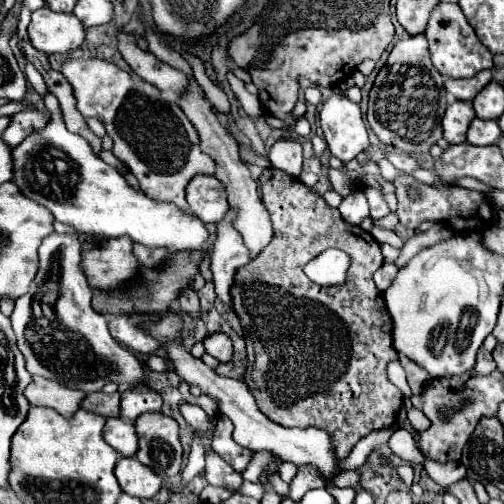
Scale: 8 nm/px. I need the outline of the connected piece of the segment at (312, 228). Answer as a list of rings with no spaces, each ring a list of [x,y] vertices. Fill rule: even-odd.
[[[265,169],[259,181],[263,205],[271,215],[275,235],[259,257],[243,265],[235,277],[233,307],[241,319],[251,357],[245,383],[261,413],[271,421],[283,427],[319,427],[327,431],[333,437],[337,459],[345,459],[359,439],[373,431],[389,429],[403,405],[403,393],[387,379],[387,363],[397,359],[397,353],[393,349],[383,293],[373,283],[373,273],[383,265],[381,247],[371,233],[345,223],[337,209],[329,207],[323,197],[305,187],[297,177],[289,177],[279,169]],[[329,247],[343,249],[351,257],[347,281],[337,287],[321,287],[303,273],[303,267]]]

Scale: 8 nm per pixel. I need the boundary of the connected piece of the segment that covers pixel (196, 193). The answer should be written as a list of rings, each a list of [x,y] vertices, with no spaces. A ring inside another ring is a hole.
[[[197,175],[187,185],[189,209],[203,223],[219,223],[229,211],[225,189],[213,175]]]

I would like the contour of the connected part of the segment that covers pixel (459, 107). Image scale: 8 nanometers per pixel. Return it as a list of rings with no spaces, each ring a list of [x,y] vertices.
[[[455,101],[447,107],[445,117],[443,117],[443,135],[445,139],[455,145],[455,143],[465,143],[467,141],[467,129],[469,123],[475,119],[475,111],[471,103],[465,101]]]

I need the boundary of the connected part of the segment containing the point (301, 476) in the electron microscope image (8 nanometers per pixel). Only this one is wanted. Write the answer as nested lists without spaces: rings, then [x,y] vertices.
[[[301,465],[297,467],[297,475],[291,481],[287,497],[299,502],[309,489],[319,489],[319,487],[325,487],[325,477],[321,477],[321,473],[313,469],[313,465]]]

